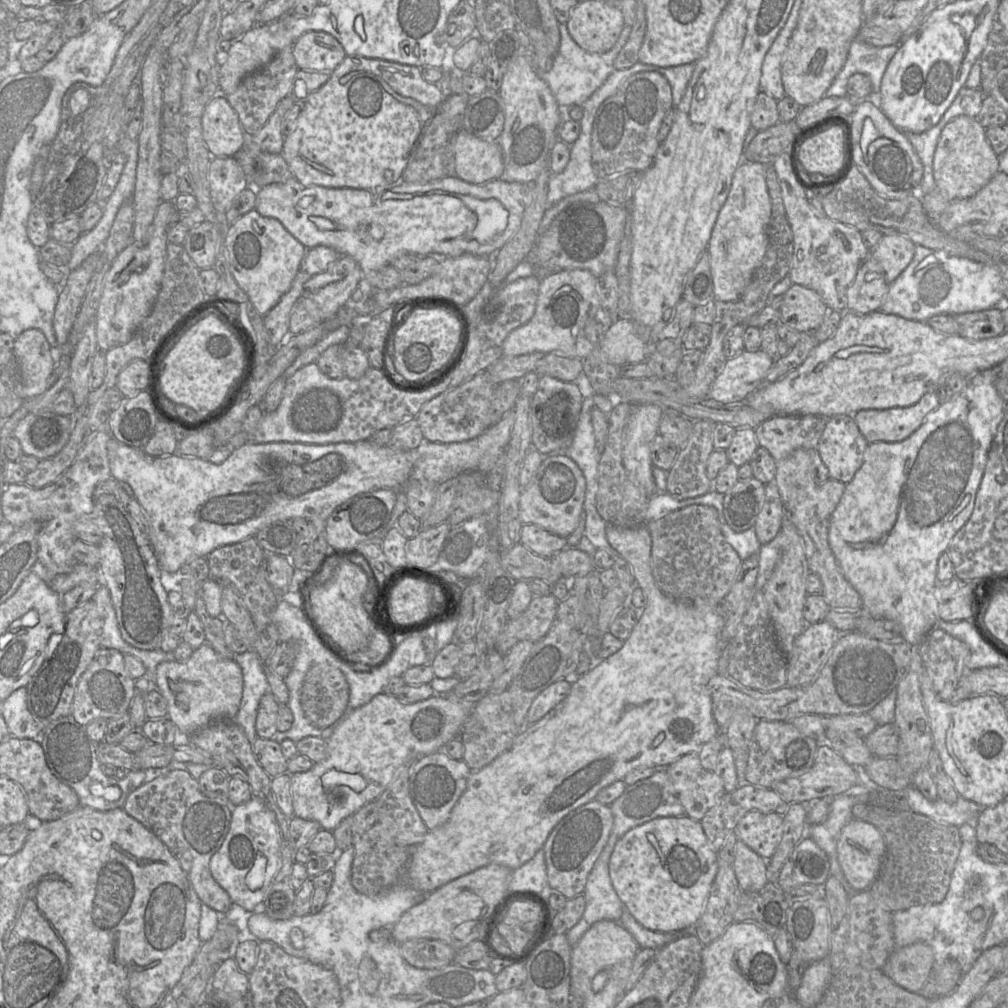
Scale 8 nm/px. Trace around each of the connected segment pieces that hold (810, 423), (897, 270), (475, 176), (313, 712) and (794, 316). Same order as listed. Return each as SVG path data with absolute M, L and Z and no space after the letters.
M779 414L764 420L755 428L759 446L766 448L778 461L786 458L794 450L816 449L826 426L827 418L817 415L784 415Z
M883 235L870 250L870 257L883 268L885 280L892 283L913 259L916 245L901 235Z
M460 130L451 138L456 177L471 184L483 184L501 177L502 152L497 142L482 140Z
M319 664L305 675L300 703L306 718L317 728L335 726L347 712L348 700L348 683L338 668Z
M792 284L784 293L779 311L781 324L799 332L812 333L823 322L829 308L814 290Z

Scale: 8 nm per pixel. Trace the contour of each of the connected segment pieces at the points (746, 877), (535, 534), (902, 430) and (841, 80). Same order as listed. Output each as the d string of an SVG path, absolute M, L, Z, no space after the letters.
M740 840L736 843L732 867L742 891L758 891L769 882L767 860Z
M534 524L522 526L520 543L535 554L545 558L550 558L568 547L566 538L557 536Z
M938 390L926 392L916 403L905 407L863 409L853 416L869 443L899 442L910 436L941 403Z
M856 36L850 44L847 59L836 75L825 97L845 97L848 79L856 73L867 75L872 83L872 93L864 98L880 108L880 87L884 72L898 51L900 44L874 47L862 42Z

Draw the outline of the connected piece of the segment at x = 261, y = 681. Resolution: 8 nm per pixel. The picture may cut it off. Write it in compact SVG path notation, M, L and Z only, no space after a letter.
M248 651L235 654L234 661L241 667L243 674L243 692L235 722L240 725L250 743L257 738L255 723L262 697L270 691L265 667L257 653Z

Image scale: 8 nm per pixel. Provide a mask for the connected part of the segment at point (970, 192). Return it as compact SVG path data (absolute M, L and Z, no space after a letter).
M960 115L942 129L933 158L936 188L947 199L965 199L975 195L999 171L999 156L993 151L985 129L976 118Z

